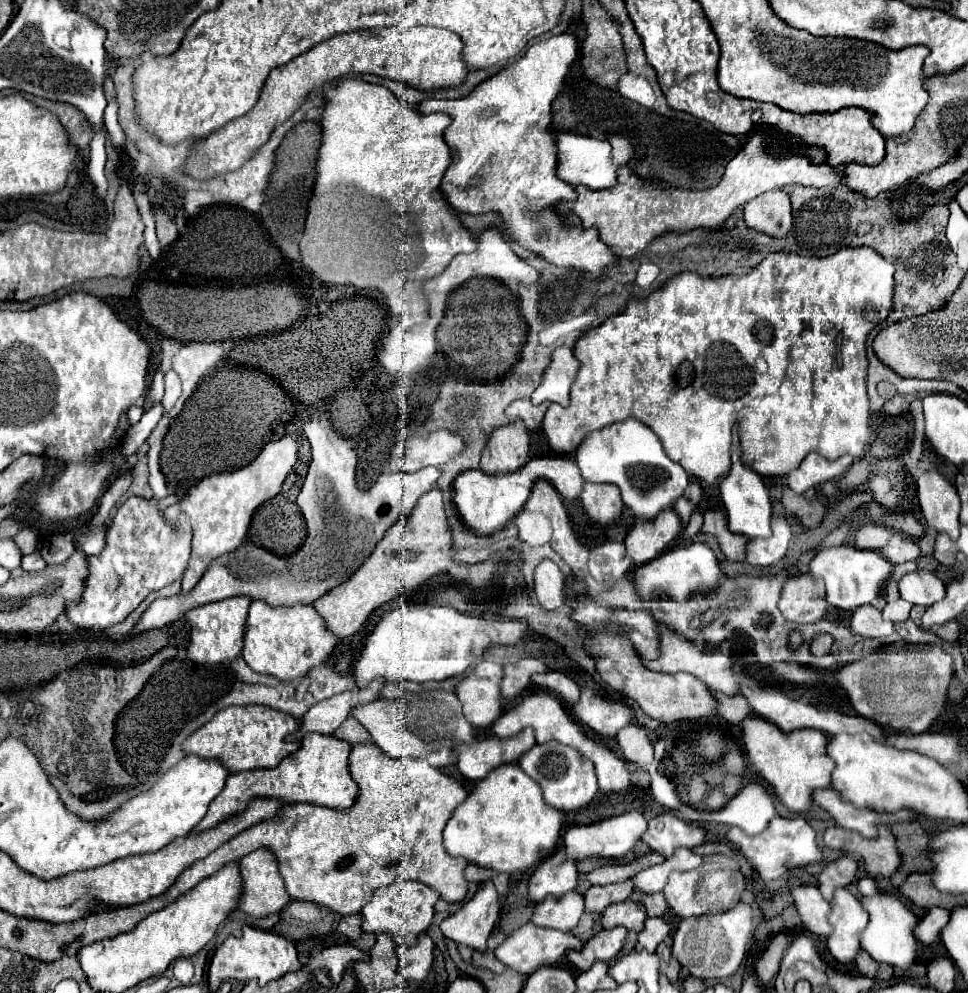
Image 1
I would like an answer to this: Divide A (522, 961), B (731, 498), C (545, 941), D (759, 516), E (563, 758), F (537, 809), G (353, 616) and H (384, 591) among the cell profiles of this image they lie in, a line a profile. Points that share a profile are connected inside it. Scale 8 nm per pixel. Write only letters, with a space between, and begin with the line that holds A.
A C
B D
E
F
G H

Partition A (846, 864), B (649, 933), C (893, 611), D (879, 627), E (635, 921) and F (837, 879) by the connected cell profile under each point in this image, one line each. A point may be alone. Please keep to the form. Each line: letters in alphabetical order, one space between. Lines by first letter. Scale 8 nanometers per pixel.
A F
B
C
D
E

